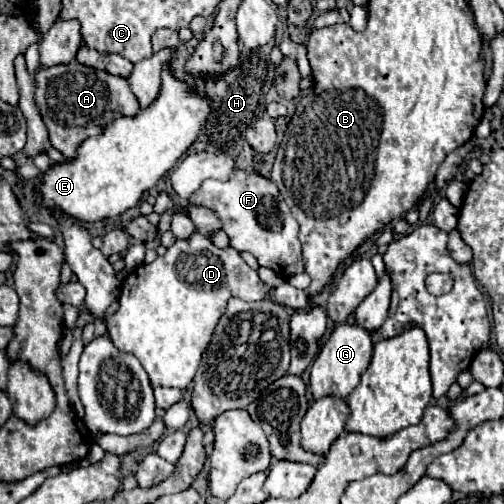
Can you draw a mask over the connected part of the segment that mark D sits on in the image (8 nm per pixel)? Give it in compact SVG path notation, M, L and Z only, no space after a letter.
M196 232L190 240L176 240L164 256L158 256L152 264L138 266L122 282L120 308L116 314L106 316L108 336L120 352L132 354L140 360L152 386L172 386L184 390L194 380L202 352L206 350L222 312L226 312L228 298L238 296L242 300L262 300L266 294L266 284L258 278L258 272L244 262L238 250L232 246L220 250Z

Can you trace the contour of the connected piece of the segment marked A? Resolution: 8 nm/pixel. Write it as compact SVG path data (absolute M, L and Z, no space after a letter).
M76 60L52 68L40 68L34 80L34 102L48 128L50 144L66 158L74 158L76 146L84 138L102 132L110 120L118 116L134 116L140 112L138 100L134 100L126 78L94 70Z

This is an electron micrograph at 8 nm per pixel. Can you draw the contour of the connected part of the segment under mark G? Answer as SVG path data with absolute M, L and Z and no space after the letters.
M342 322L338 324L330 338L324 342L320 354L316 356L312 368L310 368L310 392L314 398L322 398L322 396L342 396L346 398L358 384L360 384L360 376L366 372L366 368L370 366L370 358L372 358L372 332L358 326L358 324L350 324L350 322Z

